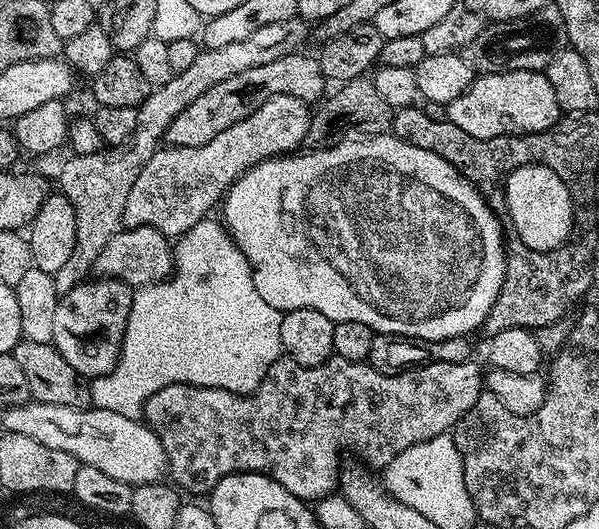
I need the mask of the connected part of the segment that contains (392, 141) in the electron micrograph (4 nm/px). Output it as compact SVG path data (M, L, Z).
M383 134L349 140L331 148L302 150L297 154L276 156L261 160L234 182L221 205L226 215L225 227L238 249L250 262L252 278L260 298L279 312L291 312L301 308L320 310L324 318L340 322L364 322L375 334L413 336L416 340L443 340L453 336L466 336L473 328L481 329L500 294L500 286L506 281L506 257L508 249L502 245L502 224L494 217L492 209L475 185L450 165L440 154L424 150L403 140L401 136Z

